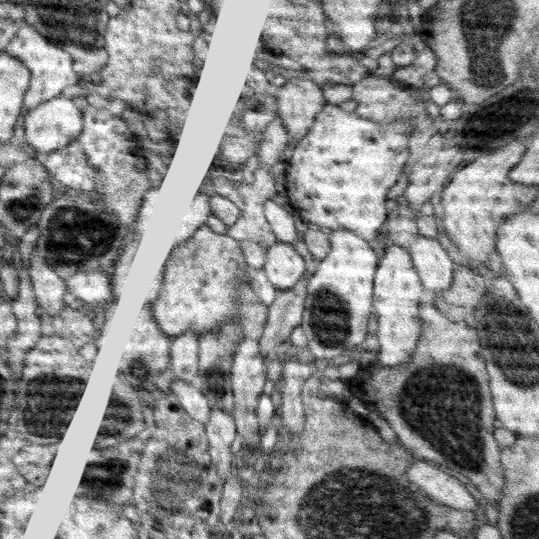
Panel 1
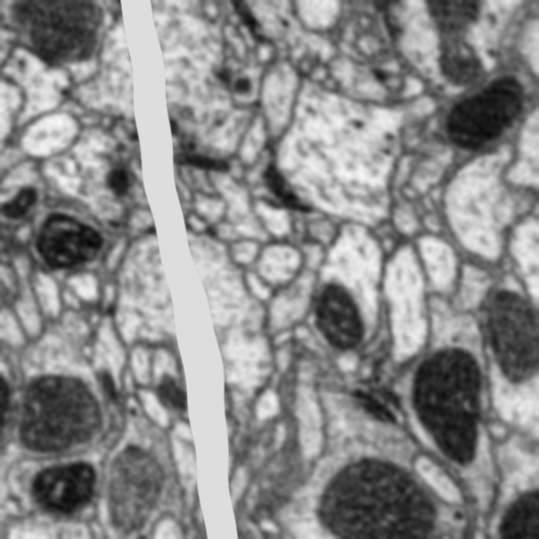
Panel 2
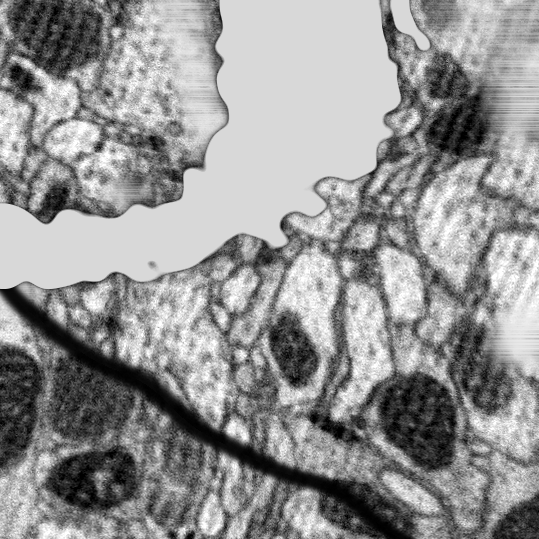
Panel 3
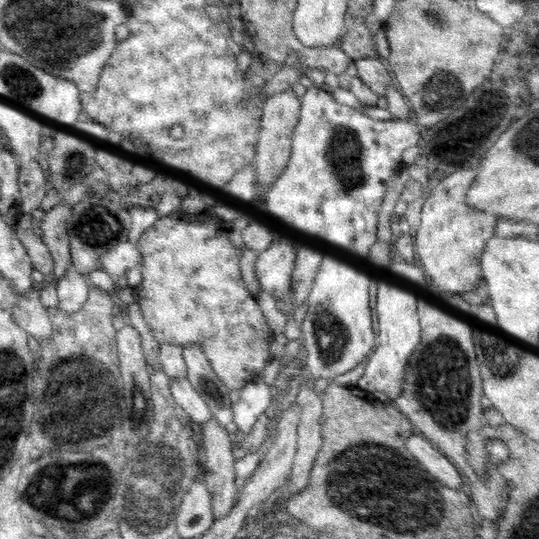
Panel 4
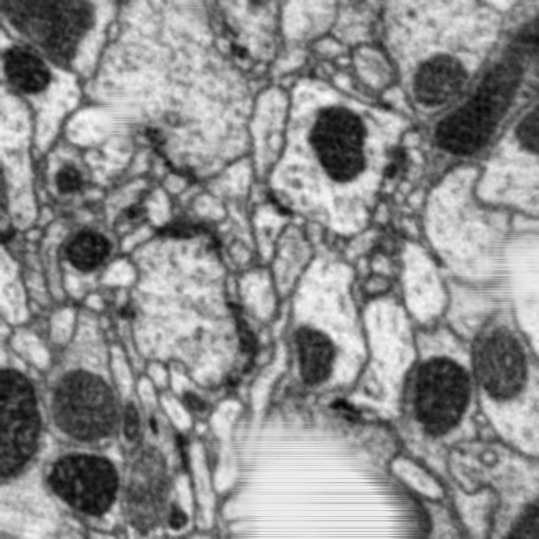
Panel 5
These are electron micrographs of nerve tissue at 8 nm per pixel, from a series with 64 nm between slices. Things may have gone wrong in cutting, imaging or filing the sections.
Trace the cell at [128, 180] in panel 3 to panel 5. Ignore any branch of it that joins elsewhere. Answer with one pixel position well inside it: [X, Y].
[110, 161]

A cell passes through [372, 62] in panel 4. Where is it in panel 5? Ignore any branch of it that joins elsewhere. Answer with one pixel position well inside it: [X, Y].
[371, 62]

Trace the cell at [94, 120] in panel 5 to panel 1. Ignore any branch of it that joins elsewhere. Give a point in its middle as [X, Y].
[50, 127]

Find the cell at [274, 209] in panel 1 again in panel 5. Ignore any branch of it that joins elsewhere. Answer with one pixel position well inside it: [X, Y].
[267, 220]

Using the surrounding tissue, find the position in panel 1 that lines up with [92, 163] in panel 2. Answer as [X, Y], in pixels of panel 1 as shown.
[103, 154]

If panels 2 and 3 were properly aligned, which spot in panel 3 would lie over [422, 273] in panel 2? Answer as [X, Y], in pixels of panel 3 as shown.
[383, 291]

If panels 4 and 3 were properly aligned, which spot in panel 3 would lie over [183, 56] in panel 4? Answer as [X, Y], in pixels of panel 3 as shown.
[165, 61]

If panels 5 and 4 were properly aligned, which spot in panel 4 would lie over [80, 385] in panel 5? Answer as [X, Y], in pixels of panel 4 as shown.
[81, 373]

